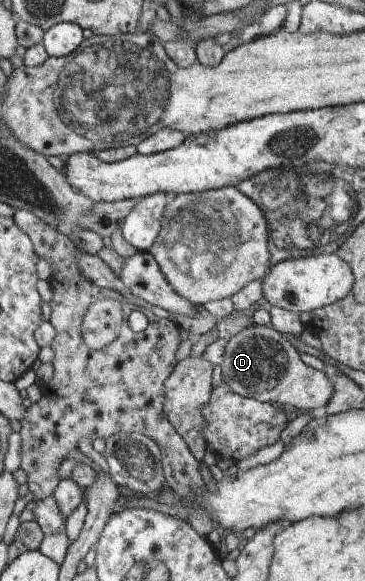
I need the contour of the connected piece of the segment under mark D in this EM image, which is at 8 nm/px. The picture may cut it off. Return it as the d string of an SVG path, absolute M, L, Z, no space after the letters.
M261 325L250 326L248 328L244 328L241 330L236 336L234 336L231 340L225 341L220 338L218 341L212 343L205 349L203 356L213 365L220 365L222 368L223 381L229 385L229 388L232 389L233 392L240 394L244 397L256 398L256 400L260 402L271 402L271 403L283 403L285 405L293 405L300 409L314 410L318 409L318 407L324 407L333 396L335 385L332 382L332 379L324 372L318 371L309 365L306 365L301 358L301 354L290 344L290 341L287 341L284 335L282 335L279 331L276 331L273 327L266 327Z

